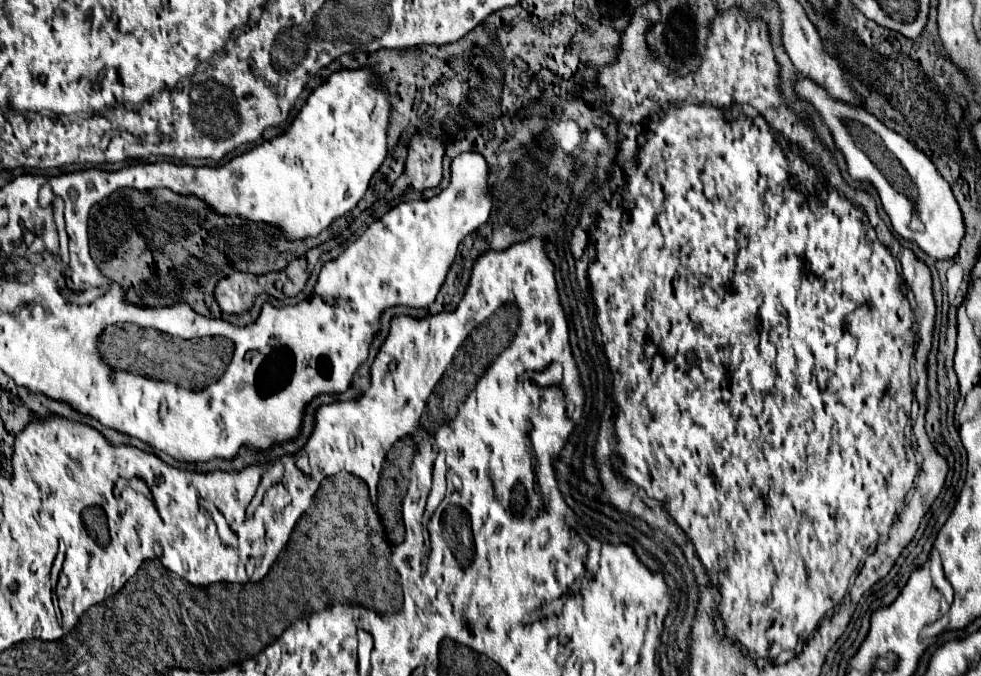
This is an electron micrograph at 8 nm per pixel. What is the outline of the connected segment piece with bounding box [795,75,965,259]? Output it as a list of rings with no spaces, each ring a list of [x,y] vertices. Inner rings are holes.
[[[797,75],[797,83],[795,83],[795,91],[801,99],[807,99],[823,117],[825,125],[829,127],[831,135],[833,135],[833,141],[835,145],[843,151],[845,159],[847,159],[847,167],[849,167],[849,175],[855,179],[855,181],[869,181],[875,185],[879,197],[881,197],[881,203],[883,203],[883,209],[887,211],[889,219],[891,219],[891,225],[893,229],[903,237],[903,239],[909,239],[909,241],[915,241],[929,257],[933,259],[953,259],[957,255],[957,249],[961,245],[961,237],[965,235],[965,223],[963,223],[963,215],[961,215],[961,209],[949,189],[949,183],[939,175],[939,171],[935,169],[935,165],[929,161],[929,157],[925,157],[919,149],[915,149],[905,137],[897,135],[895,131],[887,129],[875,115],[867,113],[865,109],[857,109],[857,107],[849,107],[841,101],[833,101],[817,83],[813,83],[811,79],[803,77],[803,75]],[[913,213],[919,215],[919,221],[923,225],[921,231],[915,231],[911,227],[911,219],[913,219]]]

